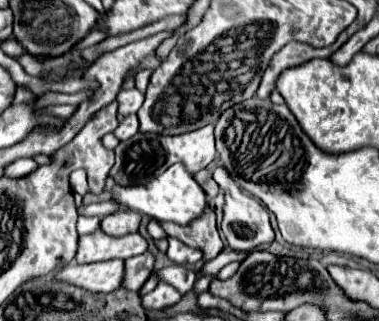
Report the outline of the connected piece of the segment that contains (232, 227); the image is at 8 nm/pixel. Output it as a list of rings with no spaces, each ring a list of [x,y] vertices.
[[[218,165],[212,173],[214,181],[220,185],[220,189],[226,195],[226,203],[224,203],[224,219],[222,219],[222,233],[228,241],[228,247],[234,251],[254,251],[262,245],[268,245],[274,241],[274,229],[270,225],[270,215],[268,209],[254,197],[242,193],[238,189],[238,185],[234,183],[234,179],[226,173],[226,169],[222,165]]]

